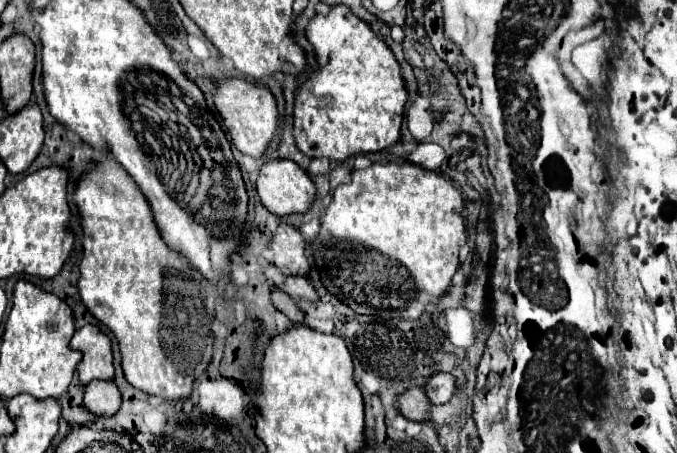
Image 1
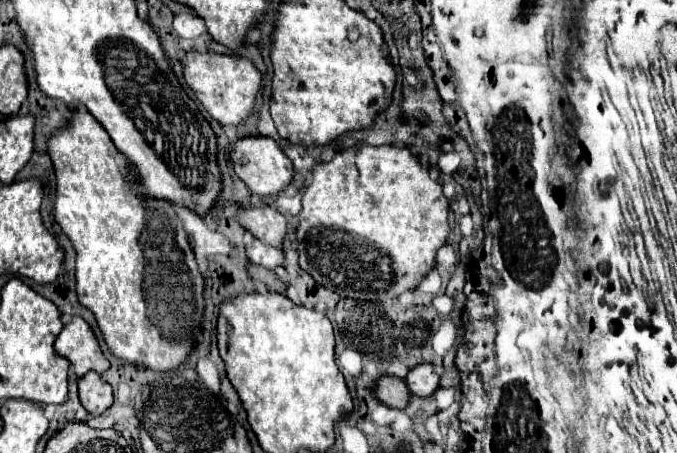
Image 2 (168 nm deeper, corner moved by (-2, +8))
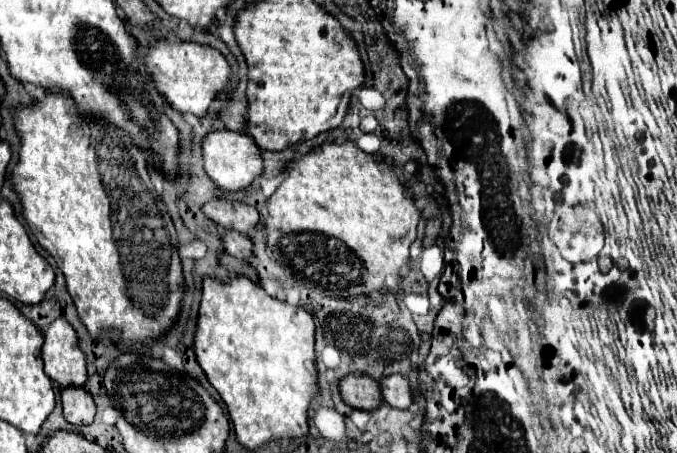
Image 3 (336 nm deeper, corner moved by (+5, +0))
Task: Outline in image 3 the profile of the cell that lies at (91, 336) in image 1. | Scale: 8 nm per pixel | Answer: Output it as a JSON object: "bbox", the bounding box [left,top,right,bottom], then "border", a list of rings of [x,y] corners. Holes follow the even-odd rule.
{"bbox":[41,319,87,387],"border":[[[57,319],[49,325],[43,337],[41,357],[45,363],[45,375],[61,387],[81,387],[87,381],[87,367],[75,329],[65,319]]]}

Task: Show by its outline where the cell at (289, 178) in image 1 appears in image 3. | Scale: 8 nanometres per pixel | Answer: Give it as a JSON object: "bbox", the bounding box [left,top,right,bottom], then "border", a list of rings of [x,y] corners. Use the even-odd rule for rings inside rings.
{"bbox":[201,129,263,191],"border":[[[219,129],[211,131],[203,137],[201,141],[201,151],[203,151],[203,165],[205,173],[213,179],[213,183],[225,191],[239,191],[251,185],[255,177],[263,173],[263,159],[261,151],[257,149],[255,141],[247,133],[239,131],[229,131],[229,129]]]}

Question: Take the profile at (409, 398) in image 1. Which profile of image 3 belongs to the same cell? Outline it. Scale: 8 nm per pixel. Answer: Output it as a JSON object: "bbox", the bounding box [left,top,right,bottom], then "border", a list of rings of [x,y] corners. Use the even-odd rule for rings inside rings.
{"bbox":[339,375,381,411],"border":[[[345,375],[339,379],[339,391],[347,405],[353,409],[371,411],[381,405],[379,383],[369,375]]]}

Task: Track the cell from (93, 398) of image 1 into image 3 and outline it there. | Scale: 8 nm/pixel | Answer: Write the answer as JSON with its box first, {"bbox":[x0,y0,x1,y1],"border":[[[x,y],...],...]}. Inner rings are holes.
{"bbox":[61,387,95,425],"border":[[[67,387],[61,391],[63,417],[73,425],[89,425],[95,419],[93,397],[83,387]]]}

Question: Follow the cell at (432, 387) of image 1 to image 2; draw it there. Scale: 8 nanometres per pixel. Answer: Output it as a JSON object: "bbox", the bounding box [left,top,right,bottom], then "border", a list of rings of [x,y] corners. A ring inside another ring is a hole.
{"bbox":[406,363,440,397],"border":[[[424,363],[424,365],[414,367],[408,373],[406,381],[408,381],[410,393],[414,393],[418,397],[430,397],[430,395],[434,395],[434,391],[440,385],[440,375],[434,371],[434,365]]]}

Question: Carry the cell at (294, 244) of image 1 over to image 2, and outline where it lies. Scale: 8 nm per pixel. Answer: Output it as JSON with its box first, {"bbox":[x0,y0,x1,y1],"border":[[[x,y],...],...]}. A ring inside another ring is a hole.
{"bbox":[236,205,288,249],"border":[[[264,205],[264,207],[240,209],[236,219],[262,243],[282,249],[288,231],[288,219],[282,213],[278,213],[274,207]]]}

